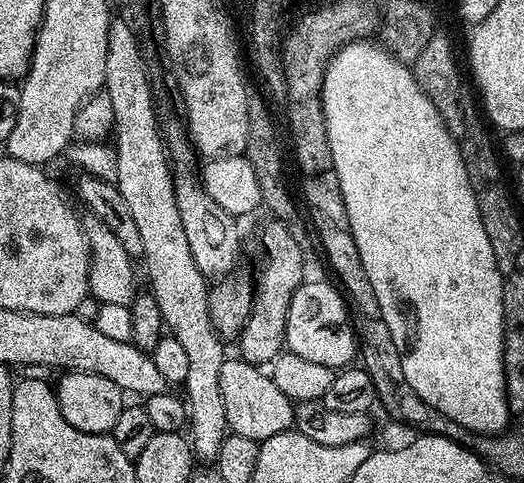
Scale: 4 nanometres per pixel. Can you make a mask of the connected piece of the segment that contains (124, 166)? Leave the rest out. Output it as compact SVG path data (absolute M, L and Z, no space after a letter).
M118 18L110 21L104 94L112 102L114 115L112 147L118 154L116 183L120 194L124 194L124 202L128 202L128 210L132 210L132 218L136 218L140 242L144 242L140 260L146 263L146 276L150 279L148 292L160 306L162 322L169 335L181 342L187 351L188 378L184 399L188 405L188 439L199 461L214 462L218 459L220 442L228 434L224 397L220 394L224 340L210 317L207 277L196 266L196 258L192 258L192 246L188 246L180 222L168 145L163 129L158 129L158 112L154 109L154 92L150 89L146 60L142 57L137 34Z

